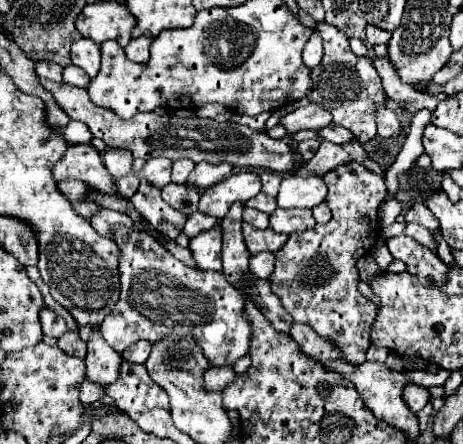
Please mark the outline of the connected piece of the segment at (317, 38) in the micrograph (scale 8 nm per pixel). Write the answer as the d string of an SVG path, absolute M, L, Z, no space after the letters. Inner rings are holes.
M314 30L314 34L310 36L310 40L304 46L304 64L308 68L314 68L316 64L320 64L322 52L324 52L324 48L322 48L322 36L320 36L318 30Z

